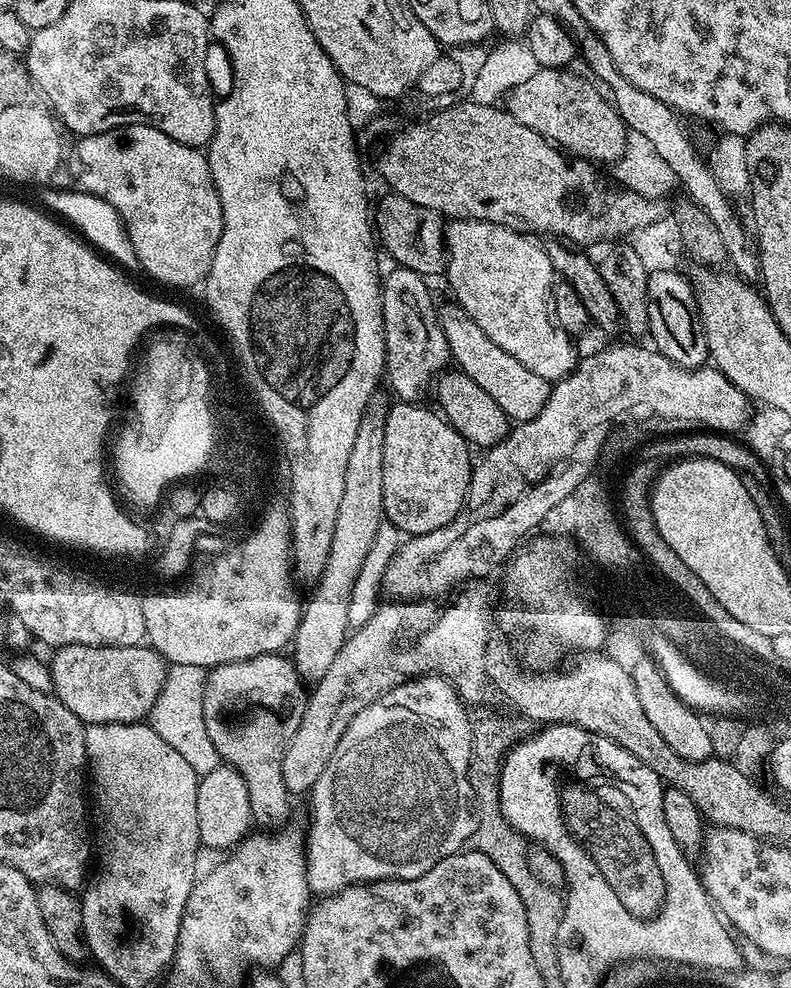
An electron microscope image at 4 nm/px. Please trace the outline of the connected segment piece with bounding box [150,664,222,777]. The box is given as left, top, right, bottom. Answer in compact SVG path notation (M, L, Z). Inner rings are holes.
M171 665L168 677L154 702L150 713L150 723L154 731L168 745L174 746L190 770L194 770L197 777L210 774L210 770L221 767L222 761L218 750L214 750L214 742L210 742L210 733L206 731L206 714L204 713L204 687L209 673L202 666Z

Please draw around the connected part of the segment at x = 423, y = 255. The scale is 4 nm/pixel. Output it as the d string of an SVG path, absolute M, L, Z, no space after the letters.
M389 192L374 210L374 228L381 247L392 256L399 267L414 270L420 276L433 278L443 275L447 267L444 243L444 220L440 213L419 206L405 196Z

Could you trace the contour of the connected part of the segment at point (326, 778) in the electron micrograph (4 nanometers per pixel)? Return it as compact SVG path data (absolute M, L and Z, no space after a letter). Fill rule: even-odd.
M418 676L415 680L406 680L404 683L391 688L388 693L382 698L378 698L370 706L366 706L366 710L362 710L362 714L358 714L354 718L354 722L350 722L350 726L346 726L346 734L342 734L342 738L338 742L338 746L334 750L334 754L330 758L330 762L326 766L326 770L322 770L322 778L318 778L318 782L314 782L310 793L312 799L312 821L306 824L306 855L308 857L308 887L313 893L317 892L317 897L327 898L337 892L341 892L343 888L348 888L352 884L373 884L375 880L409 880L410 878L418 878L422 874L426 874L426 870L430 870L438 862L442 862L442 858L450 858L454 853L461 851L465 847L464 844L473 839L478 832L478 815L476 816L476 807L478 801L476 792L470 786L468 781L468 767L470 766L470 758L472 757L472 726L473 721L468 720L469 709L466 707L463 700L456 693L456 688L450 681L442 676Z

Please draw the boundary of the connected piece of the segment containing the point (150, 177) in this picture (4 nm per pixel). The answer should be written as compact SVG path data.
M127 124L124 128L115 128L109 132L99 132L93 136L81 136L75 141L76 149L71 149L70 160L76 163L75 182L83 191L90 195L97 195L98 198L105 199L113 206L114 210L121 216L125 230L128 231L130 242L133 243L134 252L137 254L137 262L141 269L149 272L156 280L161 280L164 284L173 284L176 288L184 288L187 284L199 285L210 270L210 262L214 258L214 250L218 246L218 238L222 238L222 202L216 193L216 187L210 174L208 157L201 149L191 148L174 138L170 138L162 130L152 128L149 124Z

